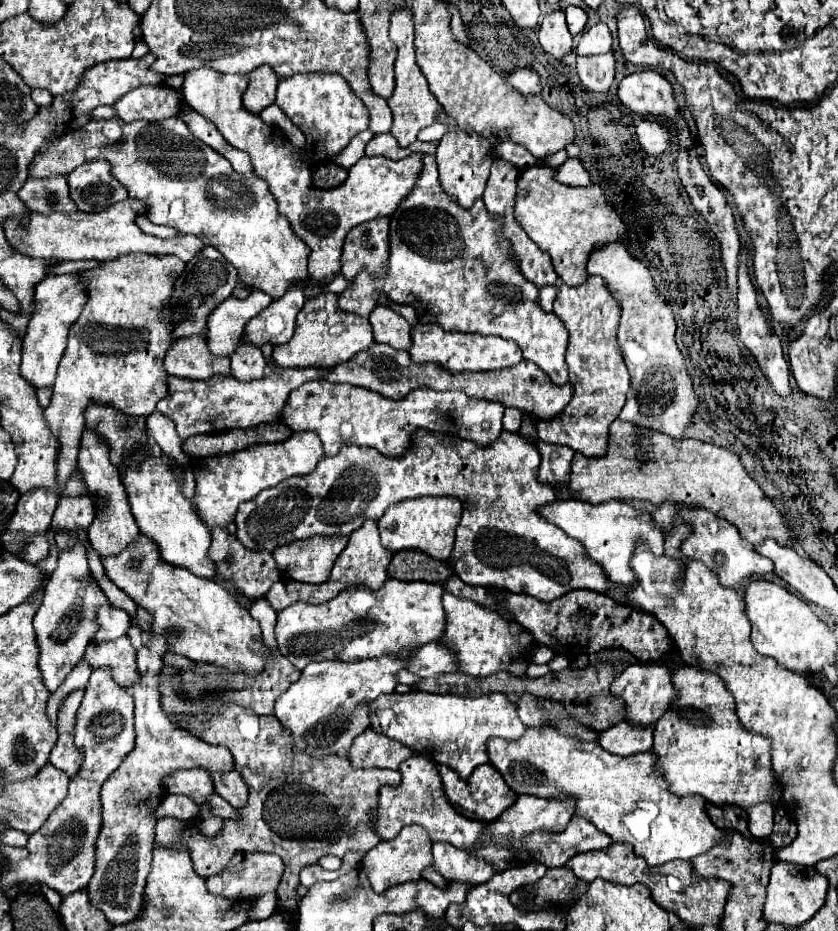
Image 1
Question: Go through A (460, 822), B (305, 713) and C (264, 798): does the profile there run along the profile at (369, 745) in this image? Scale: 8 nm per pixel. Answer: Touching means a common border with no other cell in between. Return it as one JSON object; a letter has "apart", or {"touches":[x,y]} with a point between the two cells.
{"A":{"touches":[405,760]},"B":{"touches":[355,738]},"C":{"touches":[369,767]}}

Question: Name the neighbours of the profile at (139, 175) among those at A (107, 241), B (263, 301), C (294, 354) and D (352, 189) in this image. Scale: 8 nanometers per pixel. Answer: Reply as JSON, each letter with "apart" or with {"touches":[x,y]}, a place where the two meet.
{"A":{"touches":[195,235]},"B":{"touches":[264,292]},"C":{"touches":[314,296]},"D":{"touches":[291,227]}}

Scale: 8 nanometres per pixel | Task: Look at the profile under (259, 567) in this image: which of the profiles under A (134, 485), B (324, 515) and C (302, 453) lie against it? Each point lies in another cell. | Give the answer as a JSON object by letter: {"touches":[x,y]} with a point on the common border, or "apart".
{"A":{"touches":[209,556]},"B":{"touches":[249,548]},"C":{"touches":[218,526]}}

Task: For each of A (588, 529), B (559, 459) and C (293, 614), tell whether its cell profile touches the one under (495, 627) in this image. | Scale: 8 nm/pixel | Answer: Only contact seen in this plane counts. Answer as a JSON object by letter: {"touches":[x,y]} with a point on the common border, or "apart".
{"A":"apart","B":"apart","C":{"touches":[445,614]}}

